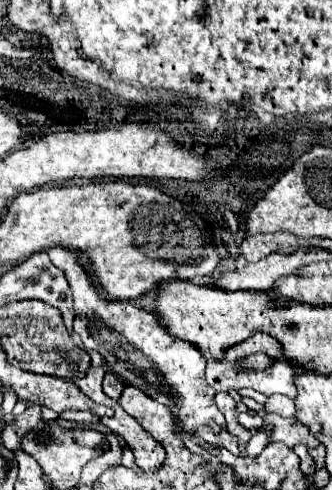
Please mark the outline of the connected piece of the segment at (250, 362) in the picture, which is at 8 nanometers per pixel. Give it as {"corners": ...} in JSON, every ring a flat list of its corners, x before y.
{"corners":[[251,355,251,357,245,357,245,361,243,361,243,365,247,369,267,369,271,363,273,361,267,355]]}

